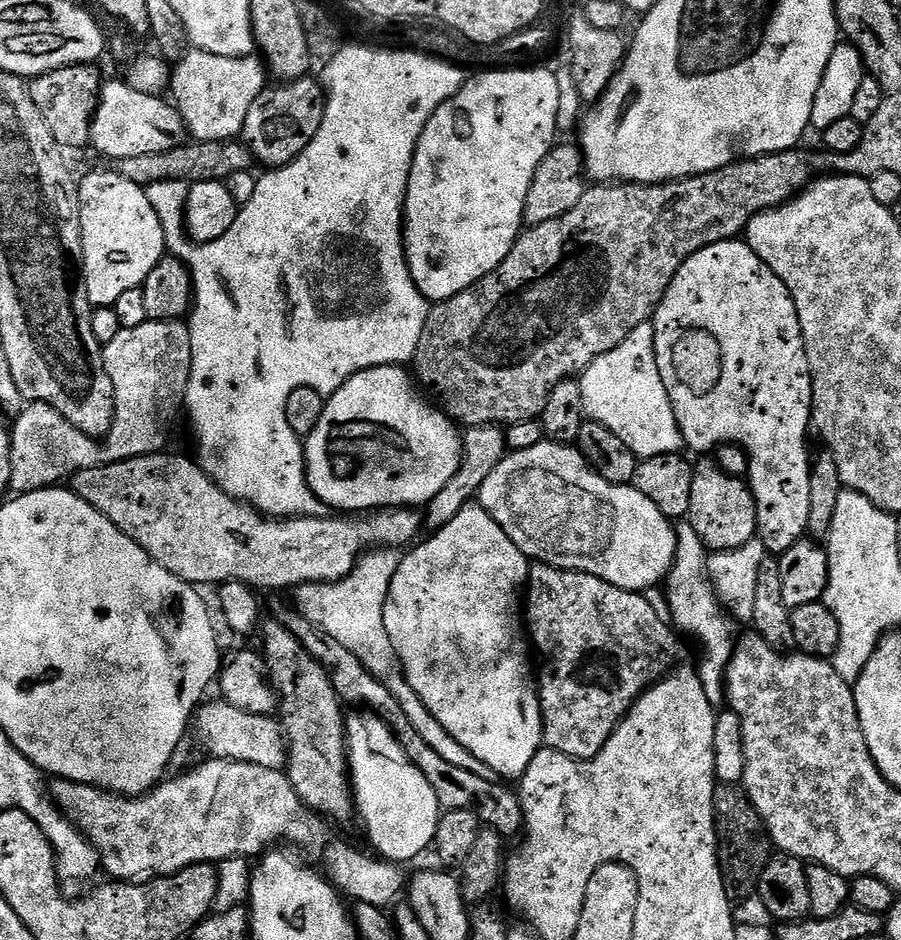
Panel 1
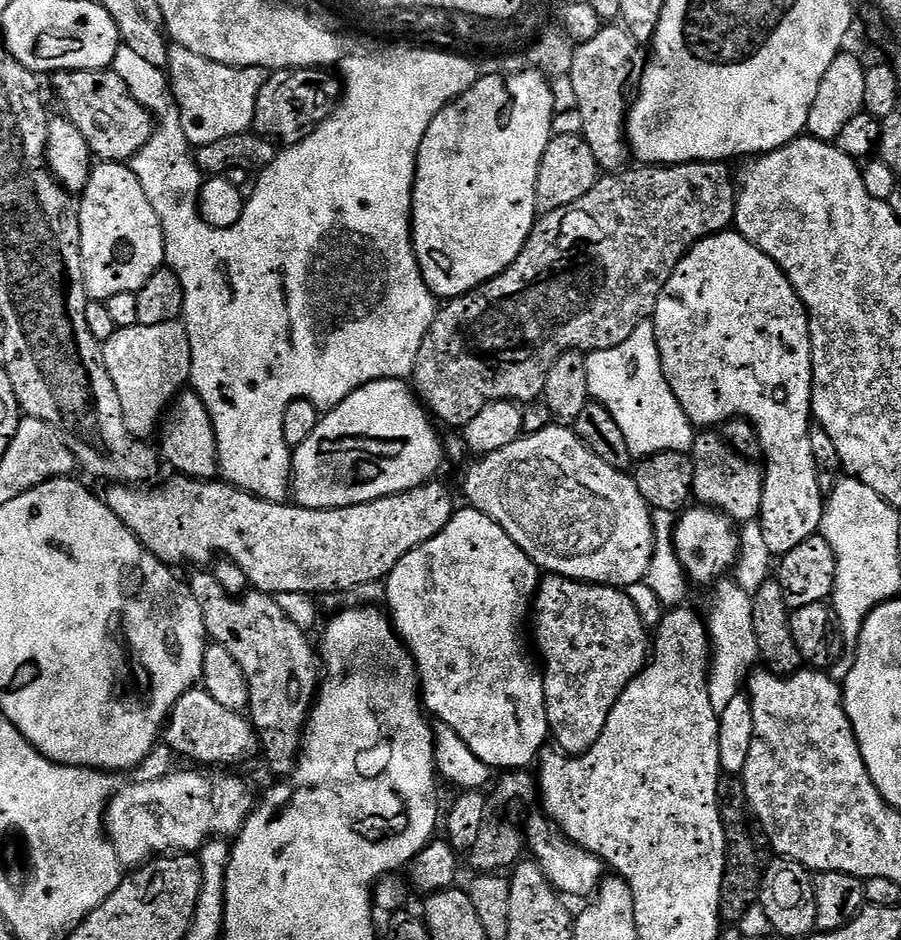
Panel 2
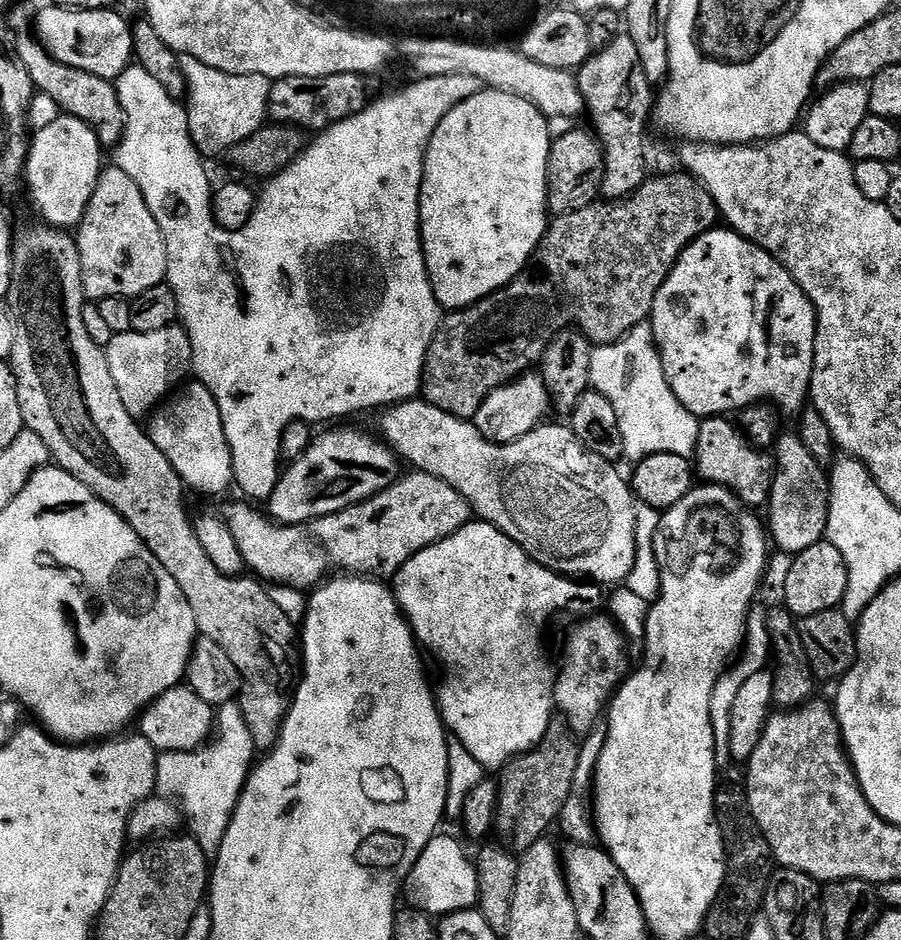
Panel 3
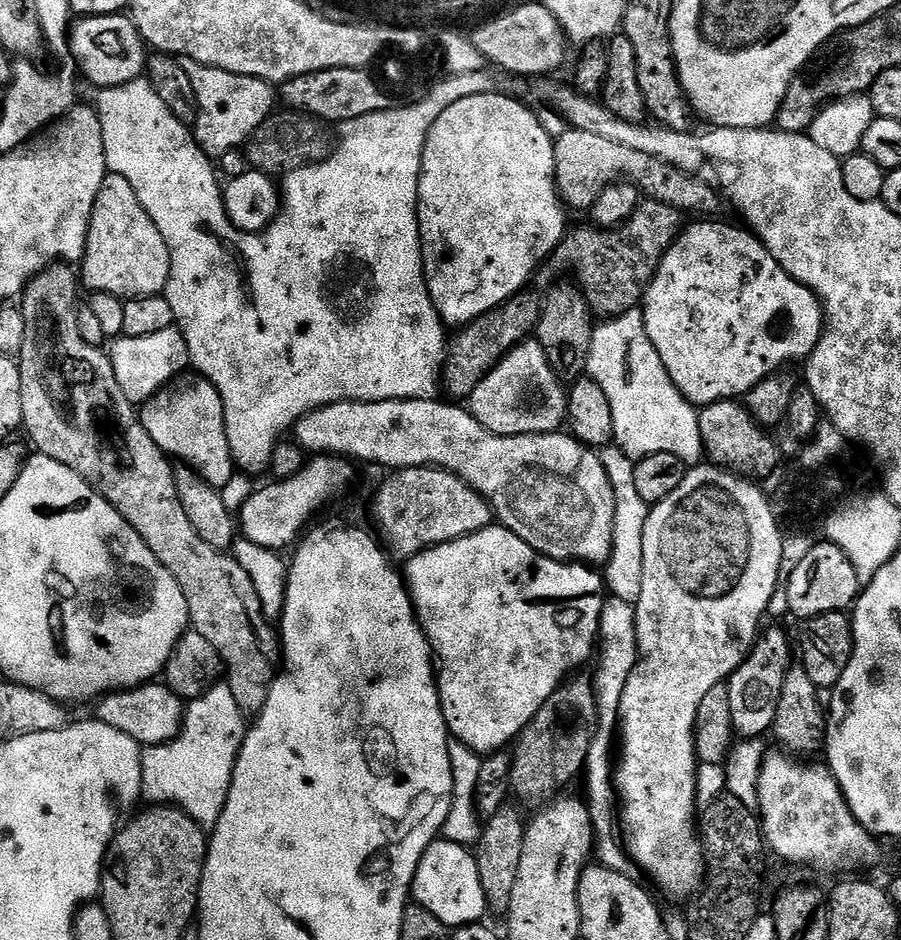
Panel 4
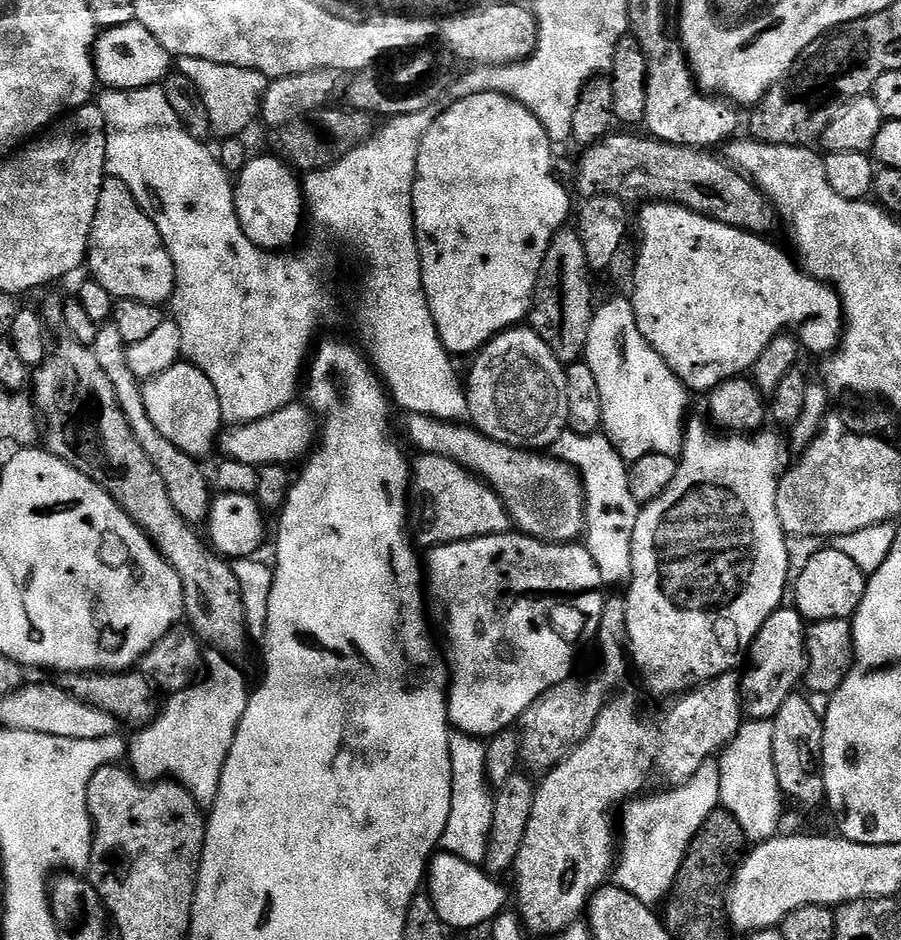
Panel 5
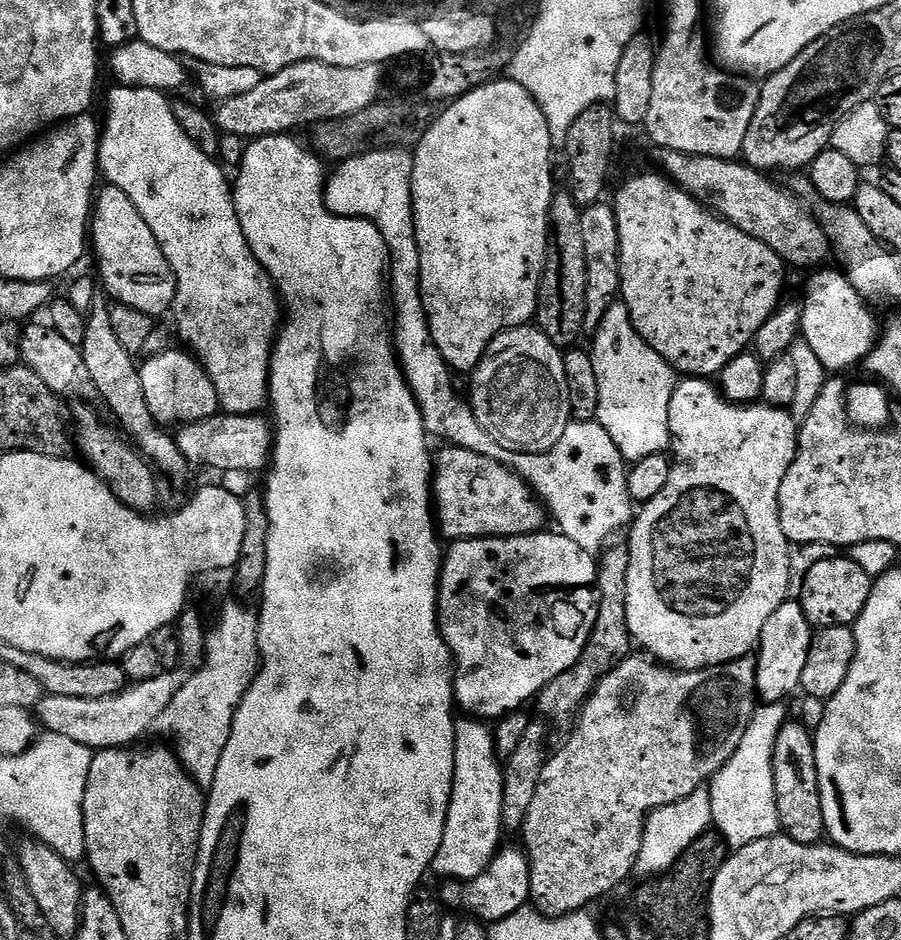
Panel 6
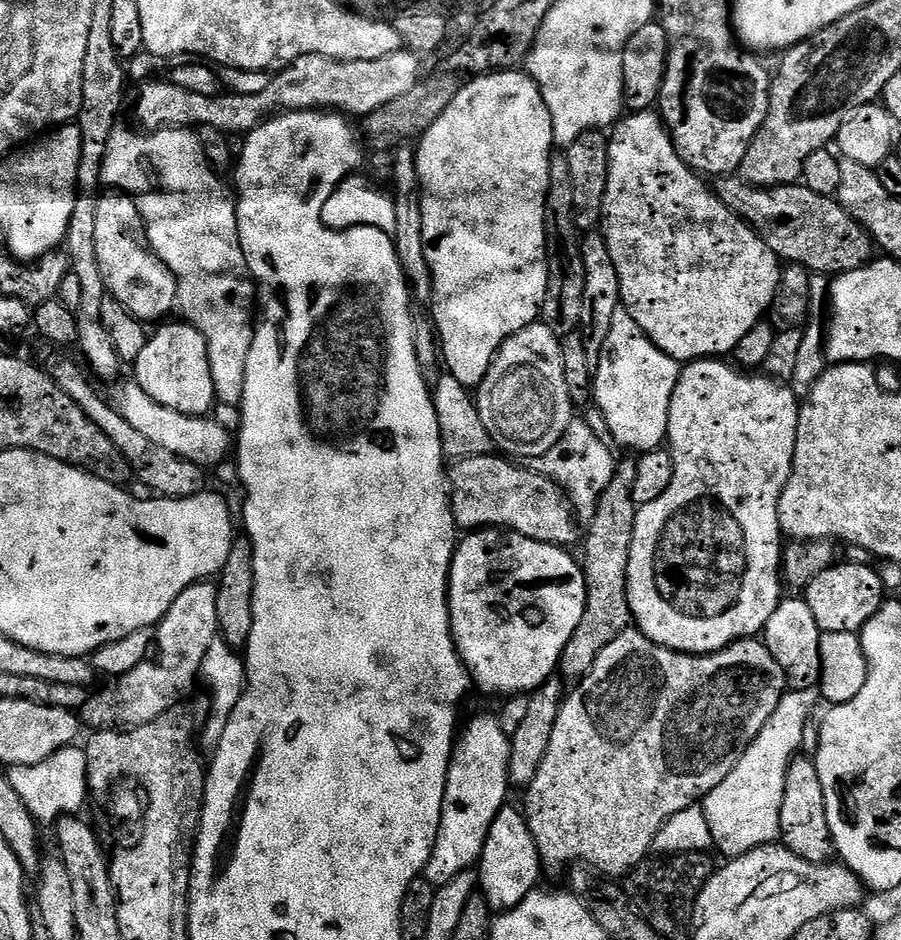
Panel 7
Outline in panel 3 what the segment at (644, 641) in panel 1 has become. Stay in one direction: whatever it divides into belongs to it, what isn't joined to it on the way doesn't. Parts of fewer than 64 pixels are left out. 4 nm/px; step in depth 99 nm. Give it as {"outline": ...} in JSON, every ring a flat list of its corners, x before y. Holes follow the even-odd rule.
{"outline":[[589,615,569,630,568,641,564,644,564,661,560,664,560,673,554,676,552,698,555,711,564,715,561,717,569,733,580,738,586,737,601,719,602,711,629,671,629,645,624,632,610,615,600,615]]}

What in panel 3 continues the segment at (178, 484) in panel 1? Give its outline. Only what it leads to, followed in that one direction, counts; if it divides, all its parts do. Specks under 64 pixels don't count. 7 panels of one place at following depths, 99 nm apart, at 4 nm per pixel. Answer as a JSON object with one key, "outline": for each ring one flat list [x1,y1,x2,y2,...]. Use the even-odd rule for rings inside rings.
{"outline":[[425,472,409,473,369,500,301,524,277,524,248,502,232,504,222,515,242,550,245,569,269,585,312,590,329,579,328,571,392,578,414,554,445,540,472,518,469,503,447,482]]}

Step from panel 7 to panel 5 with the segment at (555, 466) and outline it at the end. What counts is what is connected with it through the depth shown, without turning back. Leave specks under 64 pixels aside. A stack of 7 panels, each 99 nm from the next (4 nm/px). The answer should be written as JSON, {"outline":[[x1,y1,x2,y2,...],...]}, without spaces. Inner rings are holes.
{"outline":[[569,430,556,439,550,452,555,459,567,464,576,473,582,485,586,521,582,540,598,570,605,578,631,577,634,526,642,506,634,494,630,494,629,465,618,454,612,441,603,434,587,436]]}

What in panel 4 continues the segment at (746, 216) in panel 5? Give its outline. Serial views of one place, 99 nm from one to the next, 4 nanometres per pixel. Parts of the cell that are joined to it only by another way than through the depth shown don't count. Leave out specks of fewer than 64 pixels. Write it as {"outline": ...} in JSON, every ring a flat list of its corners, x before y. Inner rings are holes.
{"outline":[[569,127,555,137,554,143,556,191,569,209,591,209,602,190,613,187,625,178,633,185,639,186,645,197,674,206,682,214,716,212,720,204,722,205,721,193,707,179,678,170,653,156,626,150,626,146,617,146,615,142,609,142,594,134,586,134,586,130]]}

